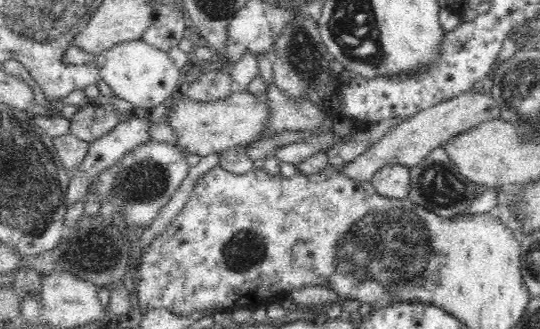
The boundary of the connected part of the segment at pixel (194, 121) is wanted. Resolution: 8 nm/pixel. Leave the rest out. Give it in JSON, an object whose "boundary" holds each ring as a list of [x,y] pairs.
{"boundary":[[[240,89],[234,91],[234,93],[230,94],[227,98],[222,98],[219,100],[214,100],[210,102],[199,102],[188,99],[186,96],[174,96],[171,98],[170,105],[167,105],[167,117],[169,120],[170,127],[172,127],[172,130],[177,133],[177,146],[181,151],[184,151],[184,153],[188,153],[188,155],[195,154],[196,156],[207,156],[210,154],[217,154],[220,153],[220,151],[226,151],[227,149],[233,148],[235,145],[240,145],[241,147],[247,147],[250,144],[253,144],[254,142],[257,142],[258,140],[261,140],[264,137],[271,137],[270,135],[265,135],[265,131],[268,131],[268,125],[270,125],[270,119],[272,119],[272,107],[270,107],[269,103],[269,97],[267,92],[264,95],[256,96],[252,95],[248,92],[242,91]]]}

